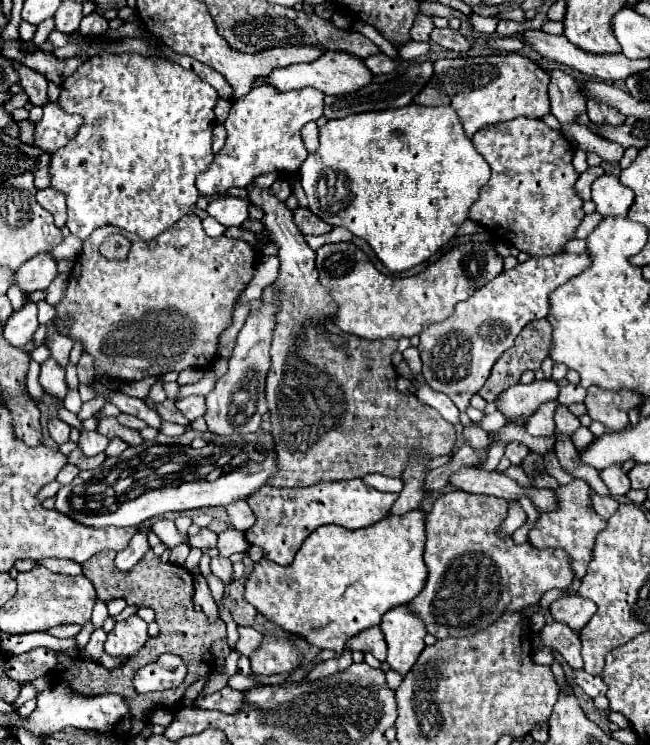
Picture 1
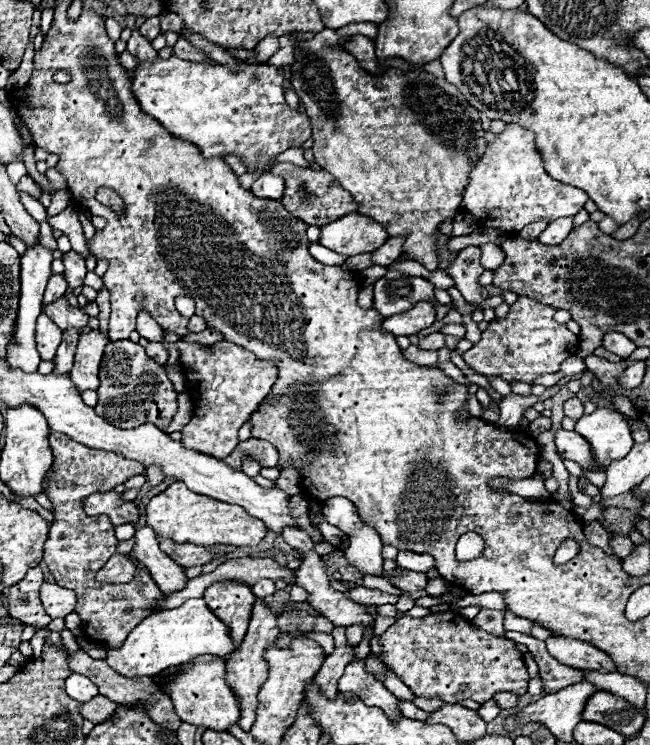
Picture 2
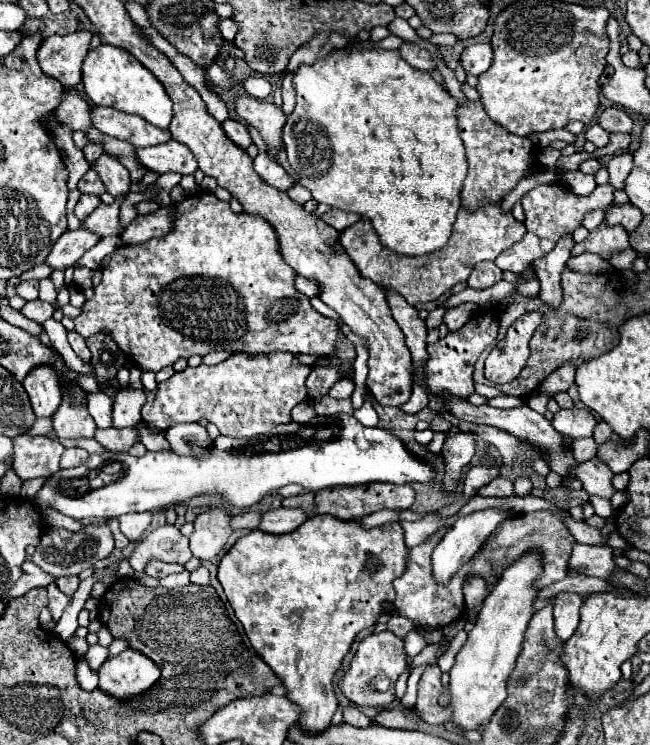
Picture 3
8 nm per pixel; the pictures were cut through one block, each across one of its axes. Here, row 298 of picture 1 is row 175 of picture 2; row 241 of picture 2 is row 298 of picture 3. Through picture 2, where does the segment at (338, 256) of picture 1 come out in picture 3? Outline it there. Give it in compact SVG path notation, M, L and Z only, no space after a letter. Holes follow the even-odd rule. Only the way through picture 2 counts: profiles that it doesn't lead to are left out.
M490 204L486 208L480 208L480 212L476 210L472 214L460 210L448 244L428 256L406 258L406 256L398 256L382 248L368 220L360 220L348 226L344 232L340 232L340 244L346 248L348 256L360 270L362 278L368 278L380 288L404 296L408 304L416 306L416 304L424 304L424 302L432 302L440 298L444 292L448 292L458 282L466 282L474 264L482 260L496 260L496 256L502 250L510 248L524 234L526 234L526 228L522 222L518 222L512 214L504 214L500 210L500 204Z

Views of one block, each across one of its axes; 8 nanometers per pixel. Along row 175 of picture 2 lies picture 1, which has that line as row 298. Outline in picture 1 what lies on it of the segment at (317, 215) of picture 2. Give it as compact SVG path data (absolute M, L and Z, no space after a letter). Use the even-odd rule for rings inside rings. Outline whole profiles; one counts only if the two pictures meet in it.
M248 186L250 202L264 210L262 224L270 244L276 246L280 258L280 274L276 278L276 328L272 338L272 366L266 376L266 400L272 424L272 440L276 452L278 470L268 478L268 486L292 488L312 486L318 482L351 480L362 478L370 472L378 472L390 478L402 478L410 456L414 452L424 458L438 458L452 454L456 432L434 408L424 406L415 394L403 394L396 388L396 372L392 366L392 354L396 352L394 340L384 344L368 344L368 340L346 338L346 348L334 348L328 340L318 336L320 326L326 318L332 318L332 298L328 290L320 286L318 272L314 268L314 252L306 244L302 232L292 222L292 212L272 196L270 190Z

